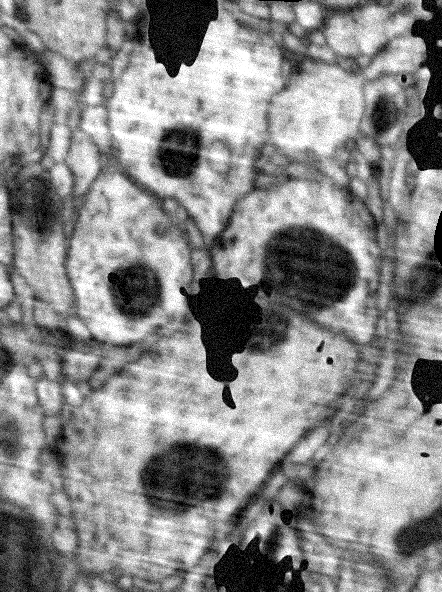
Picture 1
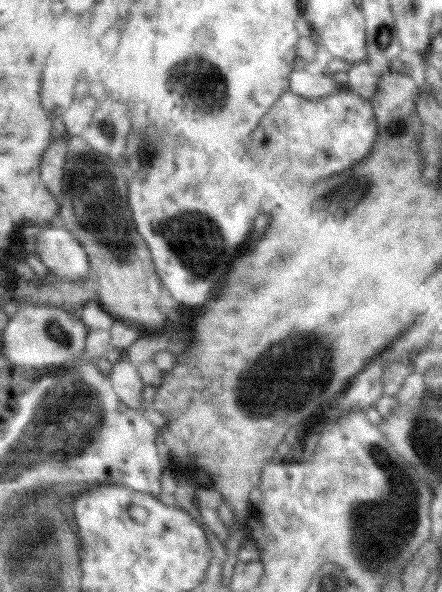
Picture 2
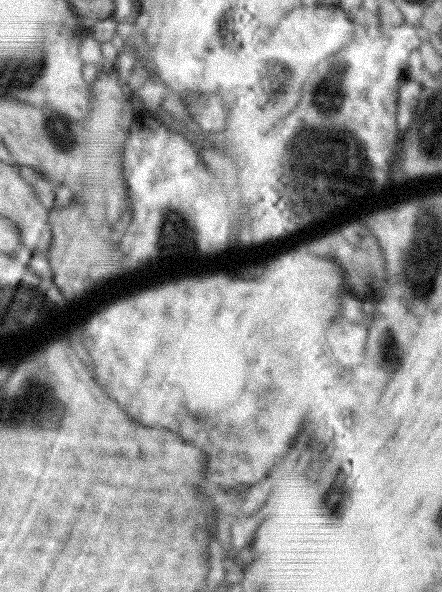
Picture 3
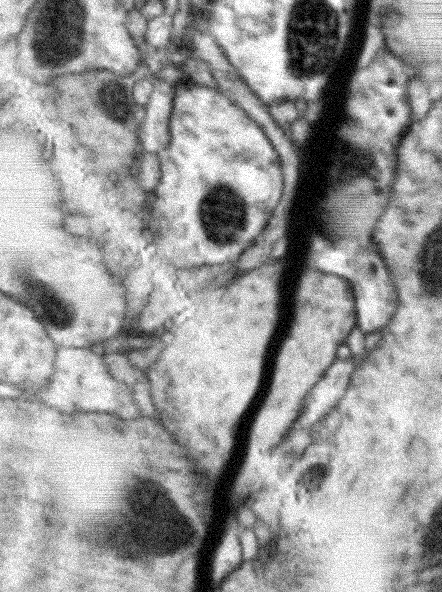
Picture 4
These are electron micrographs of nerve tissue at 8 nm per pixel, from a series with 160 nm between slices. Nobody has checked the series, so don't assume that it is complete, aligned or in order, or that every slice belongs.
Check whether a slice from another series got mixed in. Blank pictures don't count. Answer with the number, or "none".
none

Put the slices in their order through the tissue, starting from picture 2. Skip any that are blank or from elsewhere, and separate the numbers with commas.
2, 1, 4, 3

